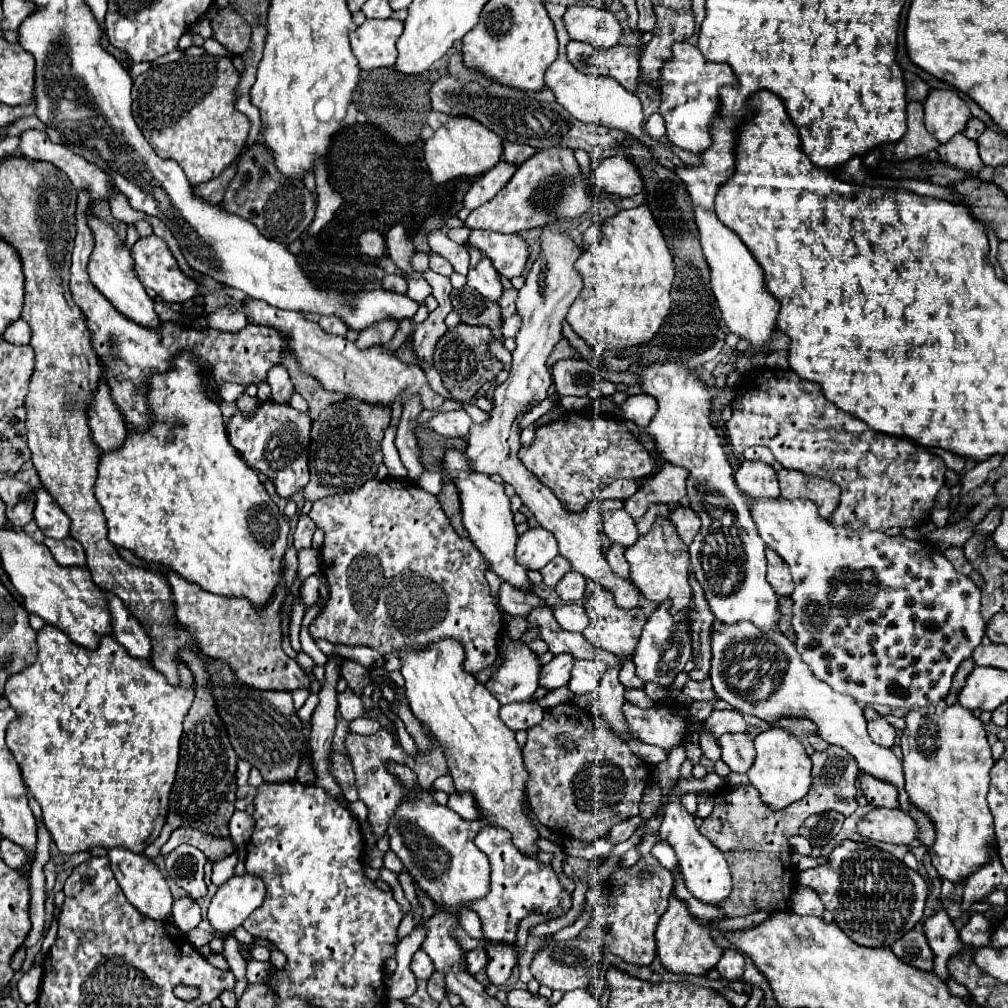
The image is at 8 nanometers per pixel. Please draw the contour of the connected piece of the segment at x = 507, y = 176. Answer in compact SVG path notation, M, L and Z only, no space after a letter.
M505 160L497 162L497 166L493 166L491 170L487 170L483 176L479 176L471 184L471 188L465 194L463 206L469 208L469 210L475 210L483 202L491 200L511 180L511 176L515 174L515 170L517 170L517 166L511 164L511 162L505 162Z

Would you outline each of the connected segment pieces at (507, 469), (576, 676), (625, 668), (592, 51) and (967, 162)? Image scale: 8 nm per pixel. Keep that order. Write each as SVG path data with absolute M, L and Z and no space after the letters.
M545 228L541 234L543 238L543 254L533 262L531 272L527 274L525 286L519 290L517 298L517 312L523 318L523 326L517 334L517 350L513 352L513 366L509 372L509 378L495 388L495 408L491 410L491 420L487 424L475 424L469 434L469 448L465 450L469 468L477 474L499 474L503 482L509 482L517 496L523 500L523 504L533 512L535 520L553 532L559 544L559 554L569 558L573 564L573 570L581 572L583 576L593 578L597 584L601 584L605 590L613 592L615 602L619 608L633 608L637 606L639 590L623 580L617 578L605 560L605 554L601 550L599 534L601 534L601 512L597 504L591 504L581 514L571 514L563 510L557 496L535 478L525 464L519 460L519 412L529 412L531 406L539 404L547 398L547 390L551 386L551 370L547 368L545 360L553 350L553 342L561 340L561 322L577 298L577 294L583 288L583 280L573 268L575 260L581 256L581 248L573 244L573 240L567 234L561 234L559 230Z
M575 660L569 680L569 690L573 690L575 694L591 694L597 690L605 672L607 664L599 660Z
M629 658L627 662L623 662L623 666L621 666L621 674L619 674L619 680L623 682L625 688L643 688L643 686L647 684L643 678L637 676L637 672L635 672L635 664L633 664L631 658Z
M651 32L642 33L637 48L617 44L607 50L571 40L567 44L567 58L583 74L605 74L621 82L627 90L635 90L639 78L637 54L644 44L651 41L652 36Z
M959 132L955 134L949 142L941 144L937 148L939 156L951 164L951 166L957 166L961 170L967 170L967 172L973 172L977 174L983 166L979 154L977 154L977 142L975 140L969 140L965 136L965 132Z

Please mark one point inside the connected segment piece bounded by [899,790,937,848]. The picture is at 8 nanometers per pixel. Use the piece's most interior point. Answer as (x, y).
(927, 836)

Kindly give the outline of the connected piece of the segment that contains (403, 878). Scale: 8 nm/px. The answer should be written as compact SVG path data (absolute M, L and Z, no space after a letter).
M407 870L399 872L399 874L397 874L397 880L399 880L399 884L401 884L401 888L403 888L403 892L405 892L405 898L407 898L407 900L409 900L411 896L415 896L415 888L411 886L411 874L409 874Z

